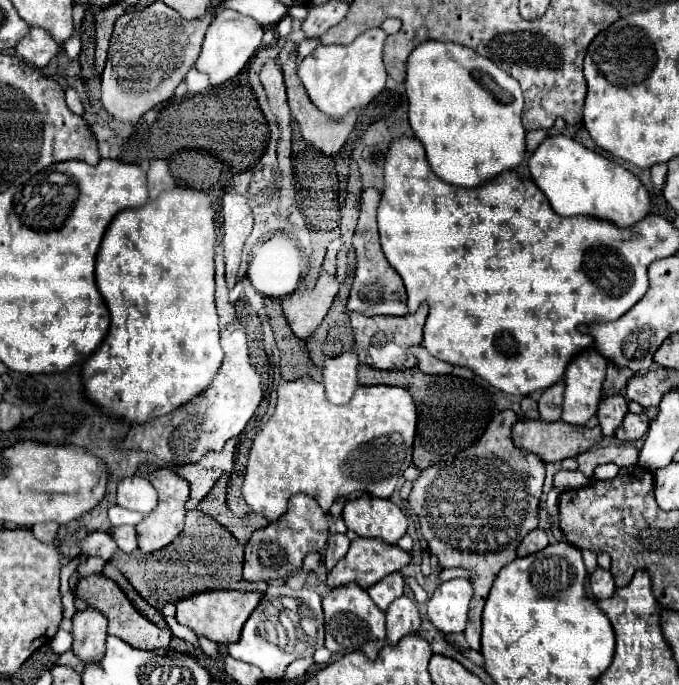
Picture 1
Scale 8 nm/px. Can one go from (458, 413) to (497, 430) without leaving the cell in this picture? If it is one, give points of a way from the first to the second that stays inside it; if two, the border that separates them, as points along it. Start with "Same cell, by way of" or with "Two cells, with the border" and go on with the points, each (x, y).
Two cells, with the border (421, 470), (449, 460), (458, 453), (461, 453), (465, 448), (476, 444), (496, 412)

